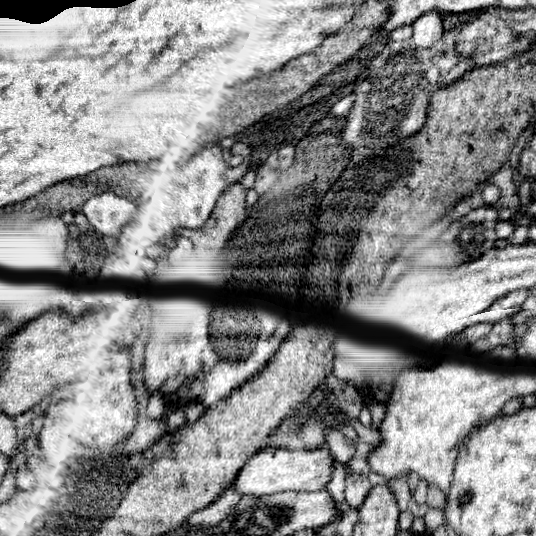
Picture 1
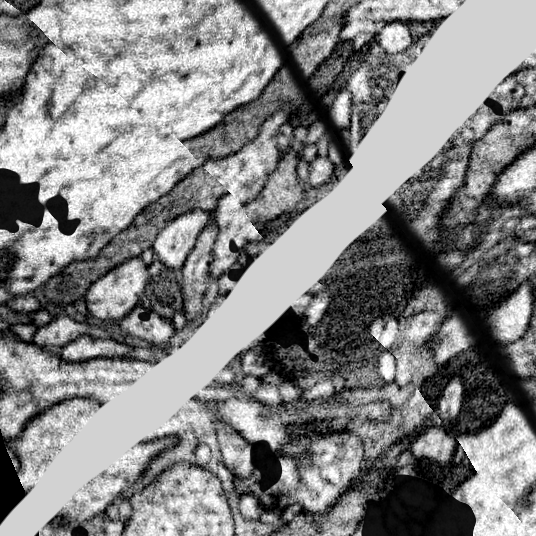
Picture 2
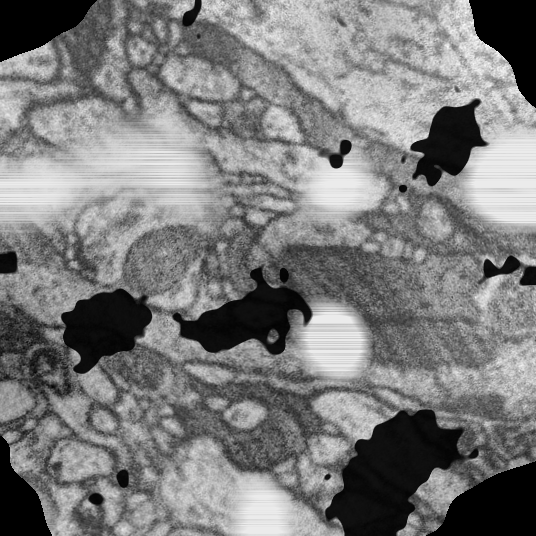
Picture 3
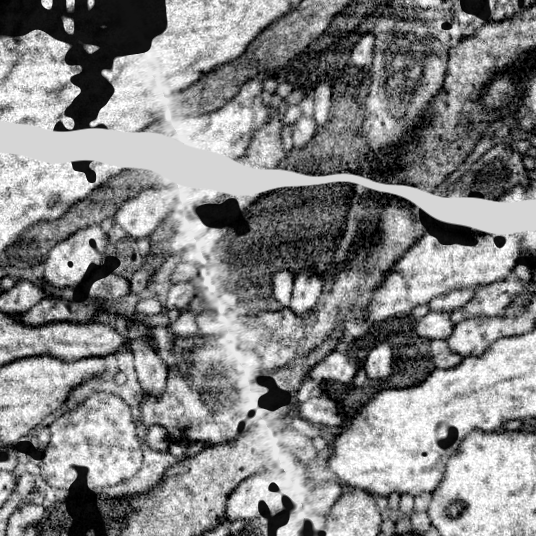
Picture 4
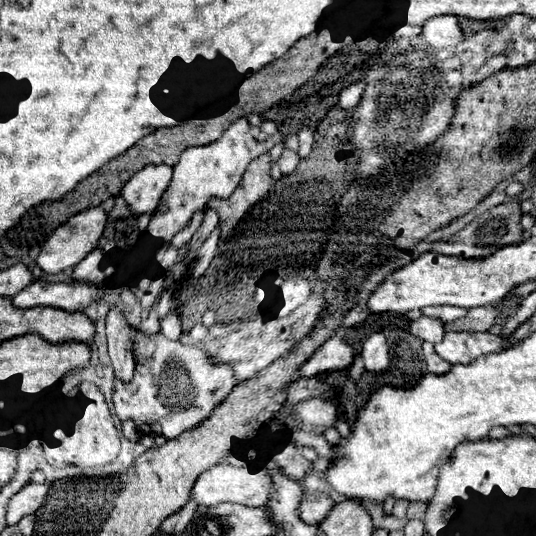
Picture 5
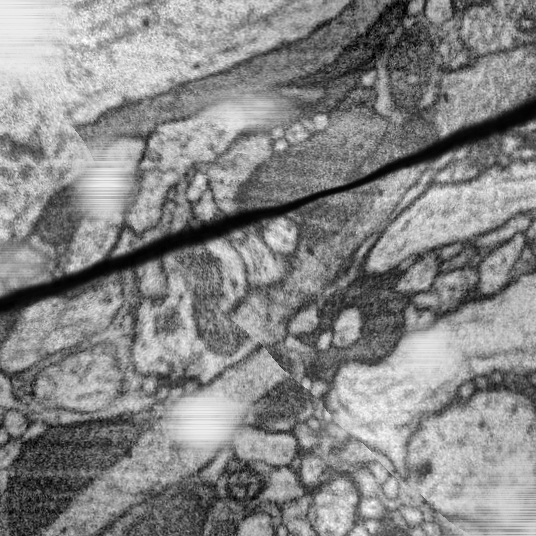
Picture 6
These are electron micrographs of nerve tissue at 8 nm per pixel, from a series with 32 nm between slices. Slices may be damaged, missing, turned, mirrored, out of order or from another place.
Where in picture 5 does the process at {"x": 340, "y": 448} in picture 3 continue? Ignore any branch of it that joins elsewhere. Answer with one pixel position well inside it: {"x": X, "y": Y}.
{"x": 429, "y": 330}

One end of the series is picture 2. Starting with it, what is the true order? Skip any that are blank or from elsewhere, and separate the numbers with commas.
2, 4, 5, 1, 6, 3

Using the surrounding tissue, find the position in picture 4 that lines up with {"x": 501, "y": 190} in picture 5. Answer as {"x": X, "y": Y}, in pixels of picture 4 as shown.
{"x": 496, "y": 132}

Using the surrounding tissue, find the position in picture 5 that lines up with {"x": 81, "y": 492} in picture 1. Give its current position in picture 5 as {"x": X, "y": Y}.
{"x": 83, "y": 502}

